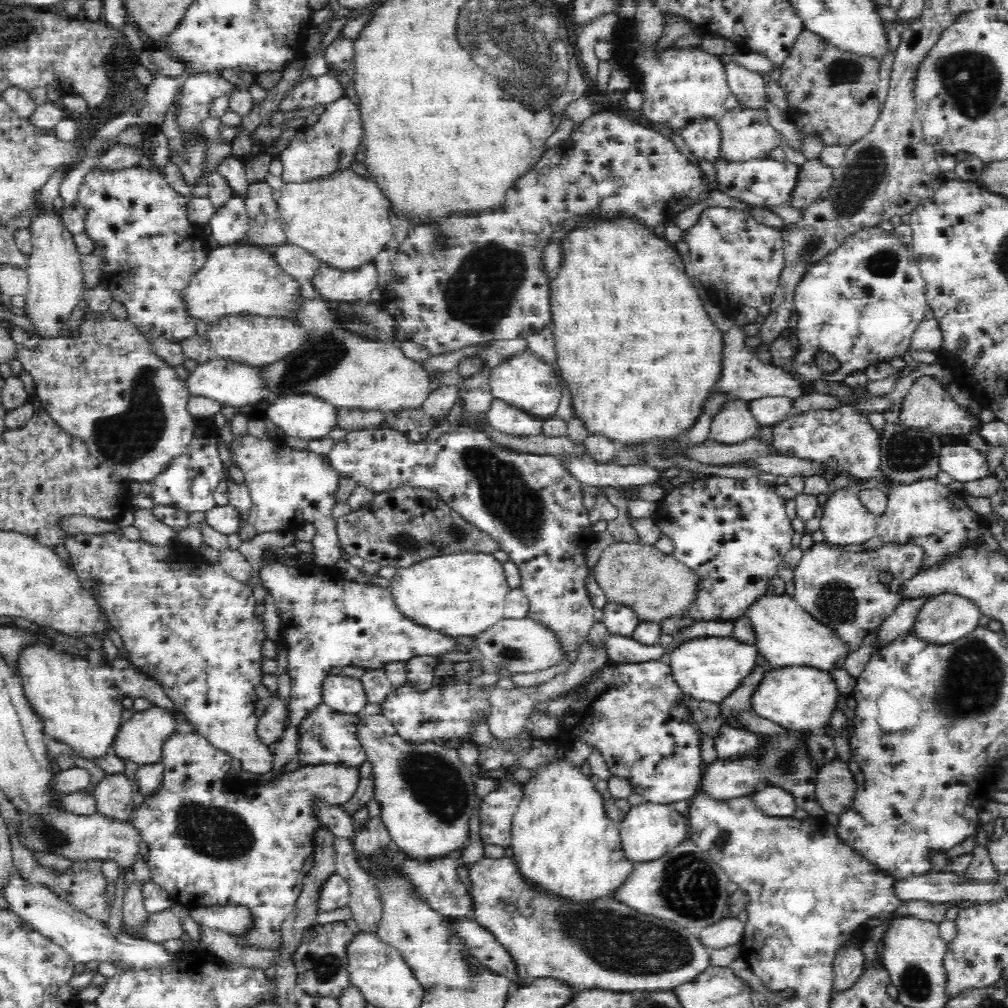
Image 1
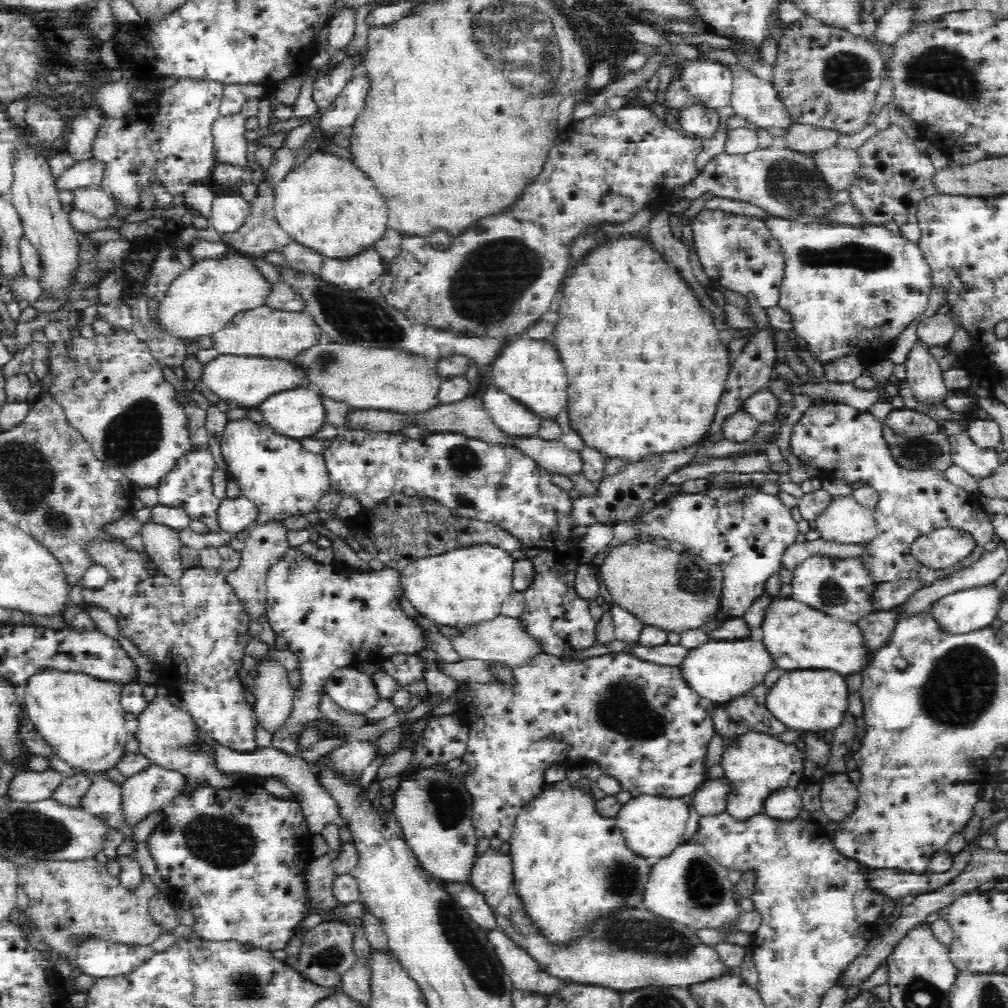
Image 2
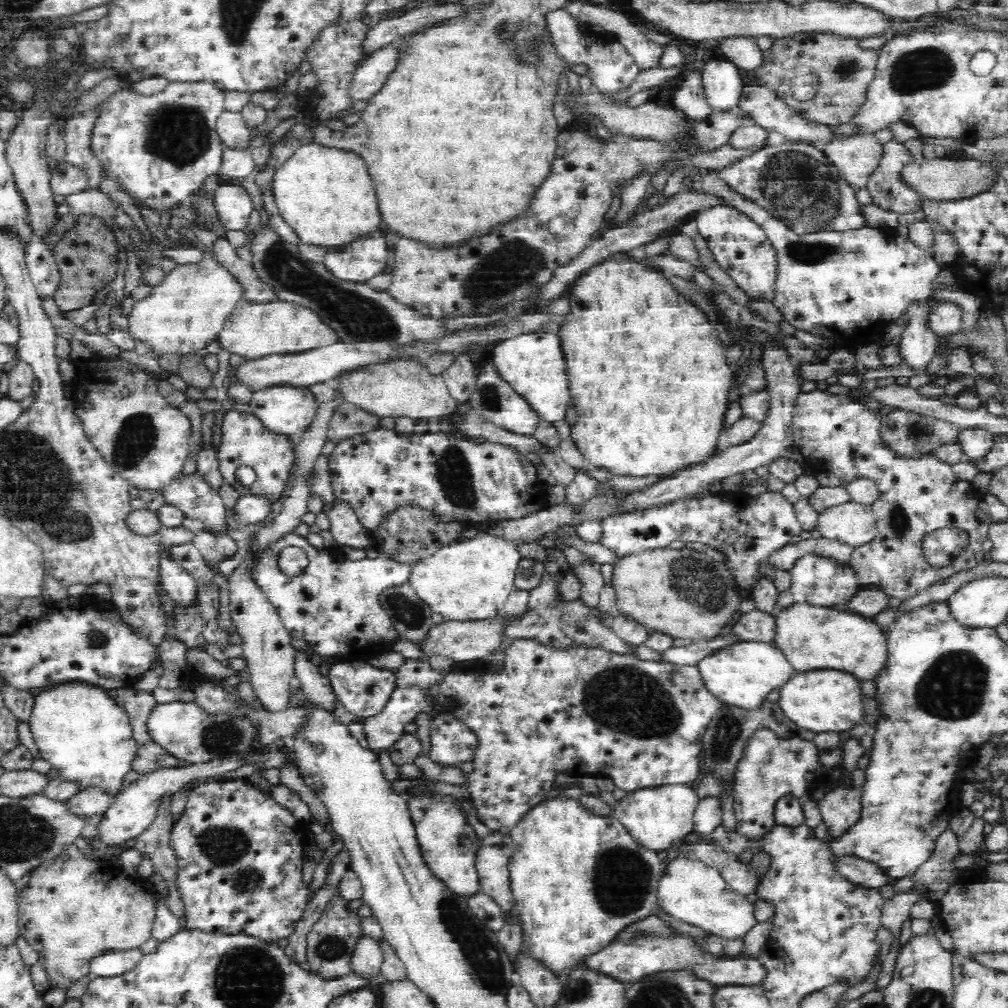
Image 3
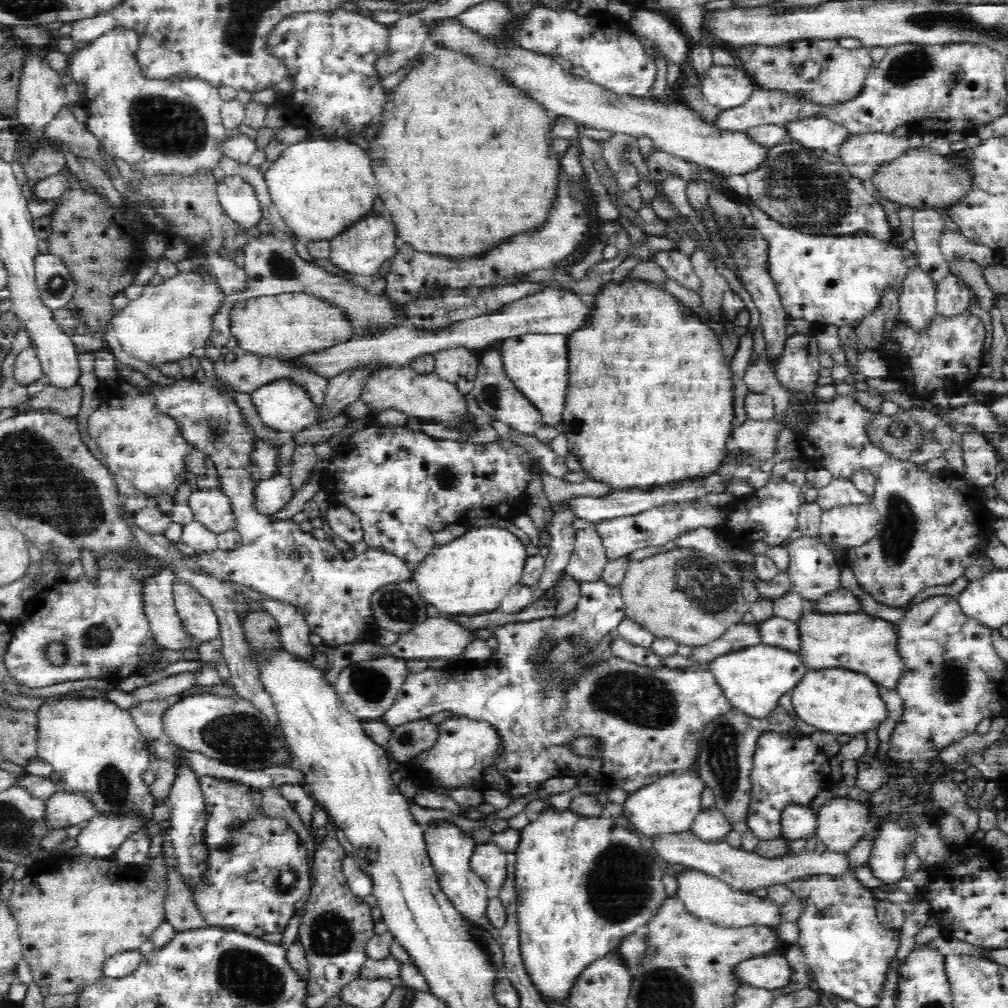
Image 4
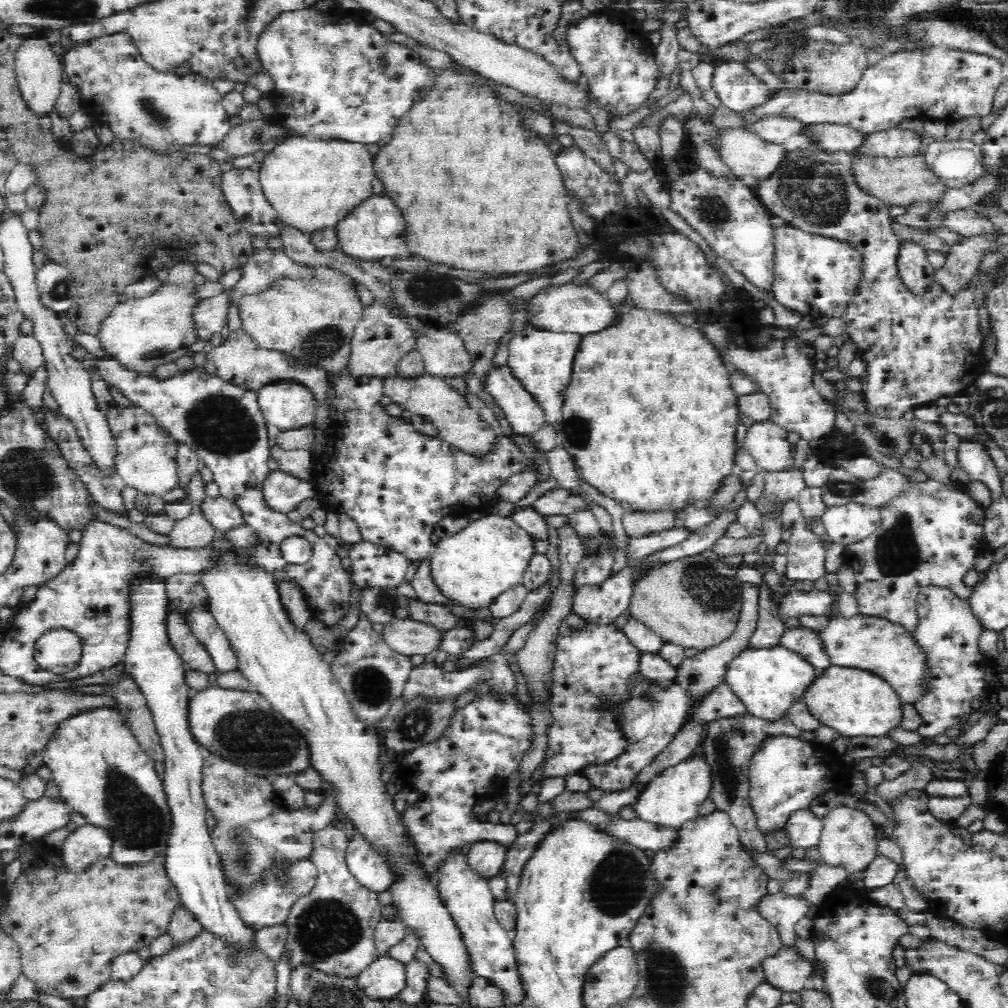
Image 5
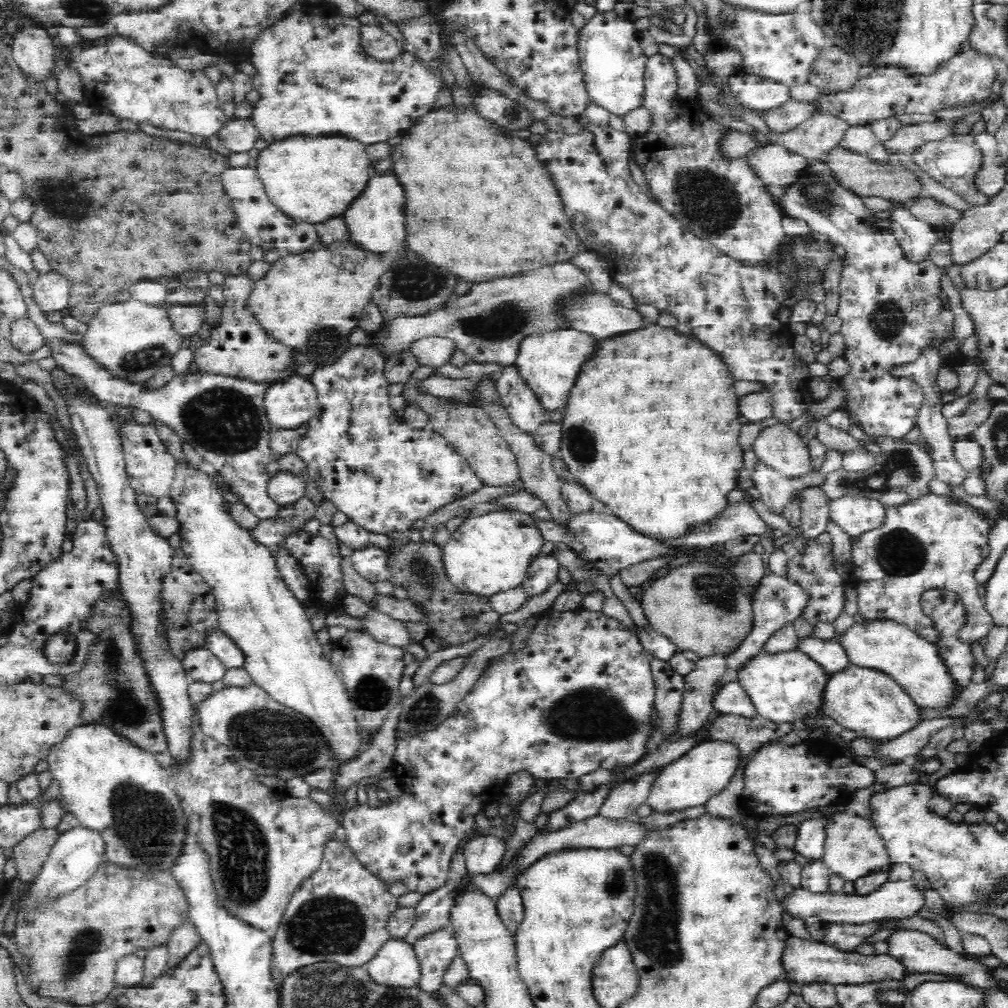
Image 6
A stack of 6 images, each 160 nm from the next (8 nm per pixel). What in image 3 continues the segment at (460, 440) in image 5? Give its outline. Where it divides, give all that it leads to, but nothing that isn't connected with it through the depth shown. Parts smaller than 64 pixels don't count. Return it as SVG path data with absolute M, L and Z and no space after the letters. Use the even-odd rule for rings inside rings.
M394 360L384 364L364 366L354 372L340 374L338 389L344 393L345 402L352 403L379 418L422 418L435 420L454 415L459 402L450 395L441 375L430 374L421 360Z

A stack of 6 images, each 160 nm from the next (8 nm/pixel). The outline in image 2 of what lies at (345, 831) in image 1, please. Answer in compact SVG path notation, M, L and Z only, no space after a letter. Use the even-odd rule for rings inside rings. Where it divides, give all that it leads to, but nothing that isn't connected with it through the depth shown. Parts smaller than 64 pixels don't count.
M216 742L215 768L215 772L226 774L228 777L256 775L256 777L272 777L286 784L290 790L294 791L295 800L301 807L310 837L321 834L322 829L328 823L336 823L339 826L341 824L340 817L337 816L336 803L321 788L315 773L309 767L309 763L302 758L300 752L290 754L274 745L266 746L266 748L256 747L252 752L236 751L228 747L221 748Z

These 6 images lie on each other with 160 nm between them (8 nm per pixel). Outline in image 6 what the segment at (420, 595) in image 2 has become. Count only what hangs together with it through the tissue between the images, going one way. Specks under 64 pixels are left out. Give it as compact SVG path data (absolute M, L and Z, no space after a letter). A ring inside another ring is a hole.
M494 510L494 512L484 514L484 516L466 518L450 535L442 548L444 569L447 570L447 576L452 585L462 592L489 597L492 594L505 592L523 584L528 567L539 555L544 541L544 537L538 528L537 519L531 514L512 510Z

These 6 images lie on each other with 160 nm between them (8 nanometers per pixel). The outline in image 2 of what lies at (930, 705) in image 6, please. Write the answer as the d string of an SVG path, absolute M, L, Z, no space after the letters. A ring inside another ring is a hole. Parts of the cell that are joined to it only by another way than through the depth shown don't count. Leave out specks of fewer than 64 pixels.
M775 597L764 614L761 627L761 640L782 672L826 669L844 676L858 674L870 664L874 653L866 647L864 633L856 623L836 618L792 598Z

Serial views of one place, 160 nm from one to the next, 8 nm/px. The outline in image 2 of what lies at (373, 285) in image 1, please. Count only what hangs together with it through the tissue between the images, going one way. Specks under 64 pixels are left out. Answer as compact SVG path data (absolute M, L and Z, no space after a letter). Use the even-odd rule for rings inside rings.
M374 246L361 250L358 254L339 258L324 257L320 277L342 289L364 289L385 274L382 256Z

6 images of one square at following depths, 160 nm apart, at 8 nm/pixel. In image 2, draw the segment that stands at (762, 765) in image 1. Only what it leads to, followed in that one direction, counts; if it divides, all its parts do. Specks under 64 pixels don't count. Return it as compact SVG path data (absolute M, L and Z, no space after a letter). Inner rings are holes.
M726 778L724 780L725 782L708 779L689 797L692 808L696 810L696 814L700 814L701 818L708 818L726 812L729 784Z

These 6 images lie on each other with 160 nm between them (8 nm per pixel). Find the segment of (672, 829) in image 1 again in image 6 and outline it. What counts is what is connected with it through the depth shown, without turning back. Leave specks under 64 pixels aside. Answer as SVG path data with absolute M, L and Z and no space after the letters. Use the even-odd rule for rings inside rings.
M728 739L699 741L656 775L649 790L647 803L654 811L674 811L676 814L688 807L703 806L711 796L722 792L730 784L730 778L740 768L740 756L740 747Z

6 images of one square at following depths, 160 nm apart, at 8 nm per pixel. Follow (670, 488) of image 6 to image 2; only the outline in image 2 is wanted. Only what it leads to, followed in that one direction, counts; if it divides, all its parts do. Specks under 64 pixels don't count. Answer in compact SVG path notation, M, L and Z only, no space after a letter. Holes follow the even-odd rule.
M637 232L624 236L611 236L611 240L602 247L590 250L582 264L574 268L570 278L563 280L564 289L559 300L559 318L555 324L552 341L560 360L566 366L566 374L570 380L568 388L568 414L571 428L578 432L584 441L584 448L600 453L602 457L612 460L624 460L628 465L638 465L649 457L658 457L669 453L680 453L692 449L708 440L710 428L714 422L718 402L726 386L733 356L720 340L720 331L714 327L713 315L701 304L692 288L686 284L677 270L668 264L662 257L661 251L650 242L642 241Z

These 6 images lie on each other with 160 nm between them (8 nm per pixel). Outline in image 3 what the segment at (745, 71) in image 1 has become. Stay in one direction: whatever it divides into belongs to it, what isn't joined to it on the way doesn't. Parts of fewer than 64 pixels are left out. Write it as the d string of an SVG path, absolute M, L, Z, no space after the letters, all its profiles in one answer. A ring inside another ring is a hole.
M755 79L752 84L748 84L748 90L744 90L743 96L740 98L739 108L748 111L754 117L754 122L764 127L768 132L776 131L782 134L786 141L801 142L823 148L826 144L830 144L836 136L835 126L806 119L806 117L793 111L776 99L776 94L772 93L761 80Z

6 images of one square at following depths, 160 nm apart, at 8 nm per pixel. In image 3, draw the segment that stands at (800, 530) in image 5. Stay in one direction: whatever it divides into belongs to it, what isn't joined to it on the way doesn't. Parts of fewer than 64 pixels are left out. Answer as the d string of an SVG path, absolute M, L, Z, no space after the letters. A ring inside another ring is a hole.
M806 553L795 560L789 571L791 575L790 592L798 604L809 604L810 606L823 606L839 608L852 595L860 590L852 569L847 565L839 564L831 558L826 558L814 553Z

